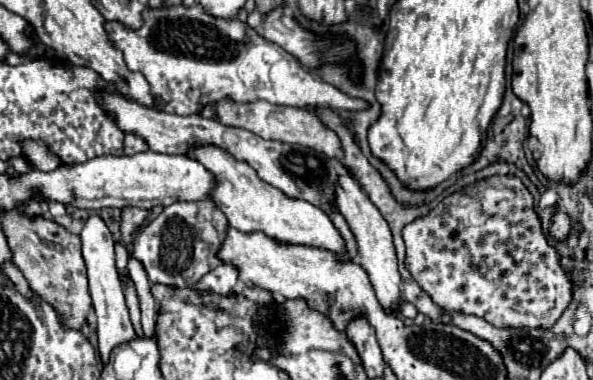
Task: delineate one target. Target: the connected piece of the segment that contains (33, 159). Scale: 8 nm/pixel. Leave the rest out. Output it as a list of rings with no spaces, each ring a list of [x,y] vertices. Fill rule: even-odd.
[[[22,142],[22,156],[36,170],[56,170],[58,166],[62,166],[62,160],[56,154],[50,154],[44,142]]]

